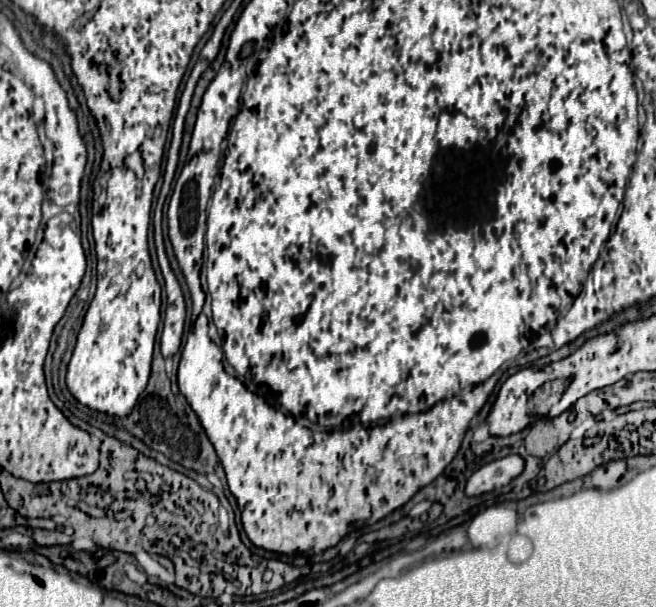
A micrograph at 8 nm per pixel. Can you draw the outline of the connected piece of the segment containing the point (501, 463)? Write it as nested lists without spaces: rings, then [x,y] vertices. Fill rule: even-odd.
[[[507,455],[503,459],[483,465],[469,477],[467,495],[473,497],[473,495],[481,495],[507,485],[511,479],[515,479],[523,471],[523,463],[525,461],[521,459],[521,455]]]

